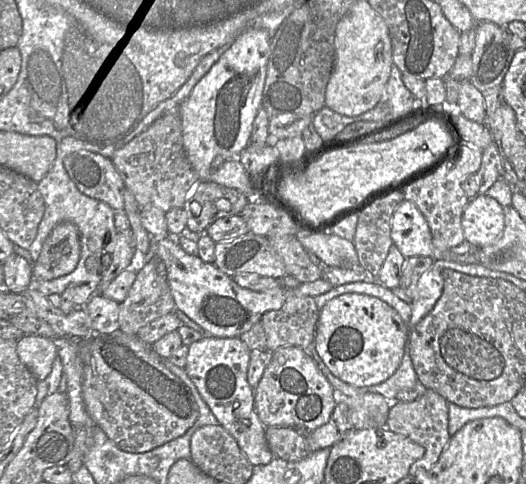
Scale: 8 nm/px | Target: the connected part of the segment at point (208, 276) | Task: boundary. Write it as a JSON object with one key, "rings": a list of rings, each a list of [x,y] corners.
{"rings":[[[168,236],[153,241],[151,254],[165,264],[167,280],[176,306],[197,323],[209,336],[215,338],[239,338],[253,325],[259,323],[262,316],[279,310],[290,295],[316,297],[332,290],[333,285],[320,278],[314,282],[302,283],[295,289],[273,289],[268,292],[255,292],[238,286],[234,280],[220,271],[214,264],[202,261],[183,251],[175,237]]]}

